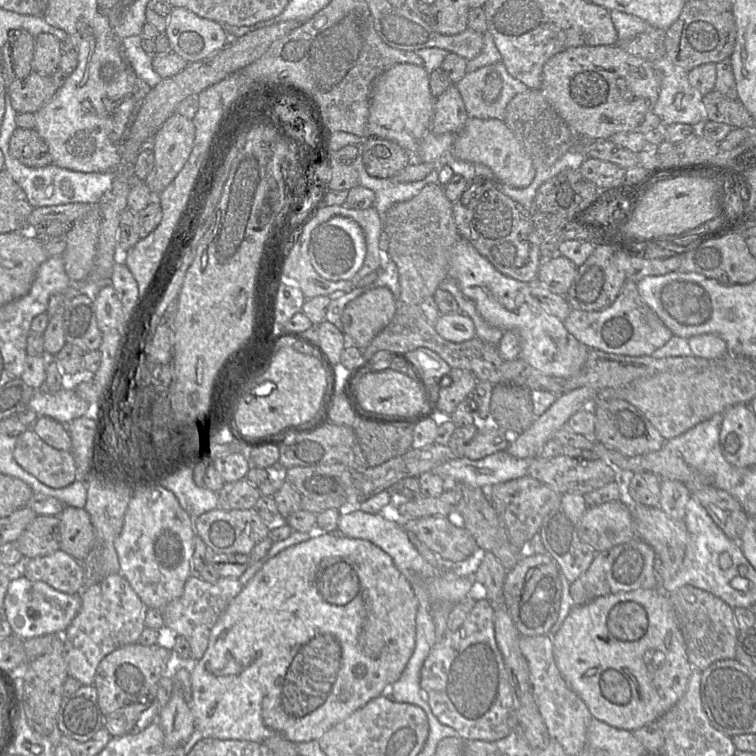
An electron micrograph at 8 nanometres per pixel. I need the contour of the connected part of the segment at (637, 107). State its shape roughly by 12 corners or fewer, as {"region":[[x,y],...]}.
{"region":[[618,44],[570,47],[539,90],[578,139],[662,127],[660,75]]}

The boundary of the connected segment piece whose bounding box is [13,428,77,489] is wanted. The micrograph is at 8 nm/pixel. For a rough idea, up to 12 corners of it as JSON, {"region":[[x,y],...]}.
{"region":[[32,428],[13,457],[50,488],[77,479],[72,453],[49,446]]}

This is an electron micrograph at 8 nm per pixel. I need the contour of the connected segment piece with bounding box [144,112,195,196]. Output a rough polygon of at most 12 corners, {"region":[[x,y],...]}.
{"region":[[173,113],[152,138],[144,180],[158,196],[186,163],[192,119]]}

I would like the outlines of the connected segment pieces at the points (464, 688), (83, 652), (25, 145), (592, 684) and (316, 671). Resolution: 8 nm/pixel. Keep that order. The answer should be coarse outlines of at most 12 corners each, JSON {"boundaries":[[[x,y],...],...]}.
{"boundaries":[[[478,599],[420,684],[463,741],[500,740],[517,701]],[[121,573],[80,593],[64,631],[68,676],[135,644],[148,607]],[[17,127],[9,151],[28,167],[52,164],[35,129]],[[669,595],[574,606],[556,665],[593,718],[635,731],[693,671]],[[380,547],[268,560],[190,672],[203,738],[295,743],[400,678],[418,599]]]}

